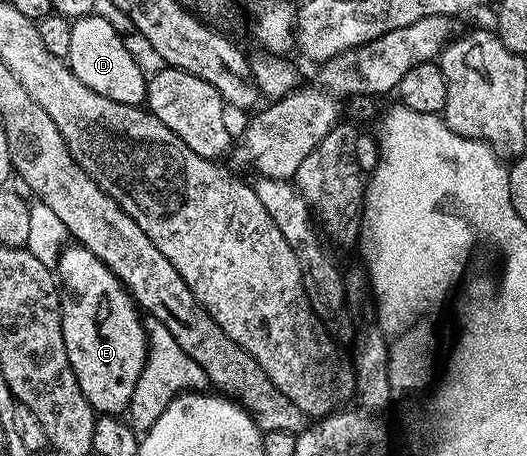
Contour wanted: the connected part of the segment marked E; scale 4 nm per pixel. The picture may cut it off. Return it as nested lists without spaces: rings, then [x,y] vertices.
[[[67,245],[59,253],[56,277],[60,283],[62,299],[64,348],[68,352],[68,364],[72,364],[72,372],[76,372],[80,392],[84,392],[88,404],[99,415],[121,415],[130,406],[136,382],[146,364],[146,327],[143,319],[138,319],[139,307],[131,298],[129,290],[122,285],[122,281],[96,255],[80,245]]]

